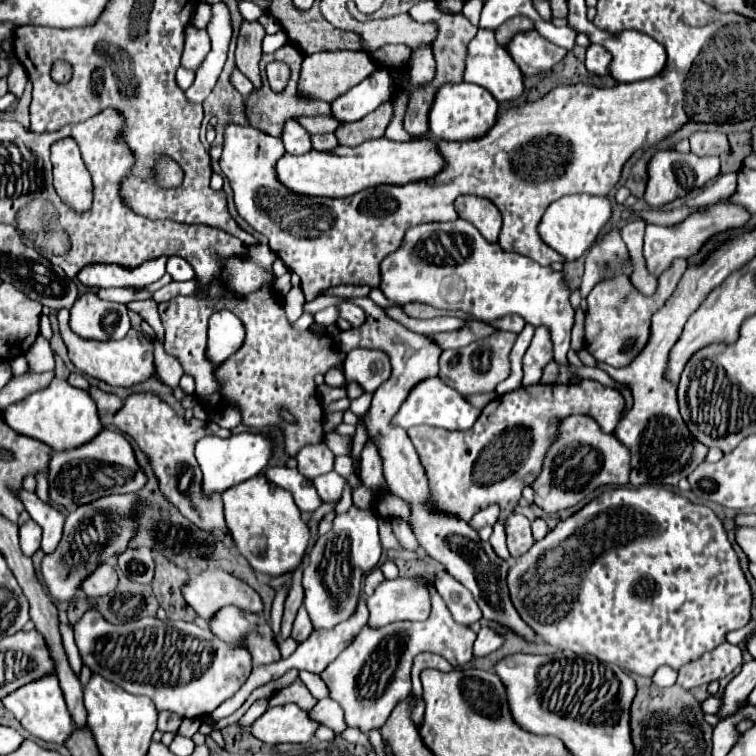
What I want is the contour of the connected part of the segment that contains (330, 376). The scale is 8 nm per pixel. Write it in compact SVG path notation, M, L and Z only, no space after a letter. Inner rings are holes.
M332 369L324 376L325 383L331 387L342 387L345 384L345 376L342 369Z

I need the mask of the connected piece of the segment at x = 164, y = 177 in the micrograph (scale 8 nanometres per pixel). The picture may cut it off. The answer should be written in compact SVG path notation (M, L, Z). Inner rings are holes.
M160 159L156 179L162 187L176 187L182 181L182 169L172 159Z

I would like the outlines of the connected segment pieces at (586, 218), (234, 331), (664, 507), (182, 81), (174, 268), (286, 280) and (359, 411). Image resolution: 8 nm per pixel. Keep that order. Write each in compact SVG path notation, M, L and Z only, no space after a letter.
M592 195L562 197L546 209L546 213L538 225L538 233L548 247L552 247L554 251L558 251L564 257L564 261L576 261L596 241L598 233L610 219L610 213L612 213L610 201L606 197L592 197Z
M228 309L216 311L210 317L208 327L208 355L216 363L224 363L230 355L234 355L244 343L244 325L242 321Z
M642 485L638 489L636 487L608 489L600 497L592 499L578 513L560 521L544 539L536 541L528 553L520 555L514 561L514 565L510 565L508 589L510 589L510 599L518 611L518 615L534 629L534 633L538 637L542 637L552 647L570 649L578 655L588 653L600 661L614 663L614 665L622 667L624 671L638 673L644 677L652 677L656 673L656 669L662 665L670 665L674 669L680 669L684 663L698 659L706 651L712 651L714 647L718 647L718 643L726 641L728 631L734 631L734 629L748 625L750 605L752 605L752 593L750 593L748 581L740 569L740 561L738 561L730 541L726 537L722 521L714 515L712 509L708 509L704 505L690 503L686 497L676 495L660 485Z
M182 66L179 67L179 69L176 72L176 83L177 85L180 85L184 91L192 85L192 81L194 81L195 73L194 71L191 71L190 69L186 69Z
M170 257L168 263L166 263L166 273L174 281L190 281L190 279L194 279L194 271L190 271L188 263L184 263L182 257Z
M287 272L280 277L276 277L274 280L274 289L280 295L285 296L288 291L291 289L291 272Z
M364 392L357 399L351 400L350 410L358 417L363 417L370 407L372 397L373 393Z

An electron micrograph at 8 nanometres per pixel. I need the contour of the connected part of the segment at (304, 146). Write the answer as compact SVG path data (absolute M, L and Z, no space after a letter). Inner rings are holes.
M288 119L284 123L284 129L282 129L282 135L280 135L282 143L284 143L284 149L292 155L302 155L302 153L308 153L310 151L310 135L308 131L294 119Z

